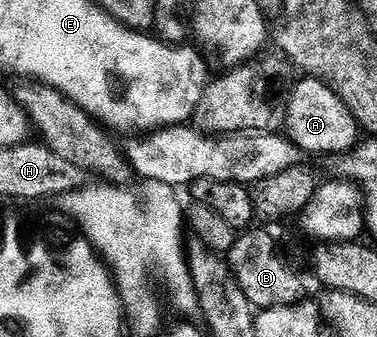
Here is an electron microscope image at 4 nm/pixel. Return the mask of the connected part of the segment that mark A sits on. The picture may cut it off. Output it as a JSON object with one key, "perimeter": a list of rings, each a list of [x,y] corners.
{"perimeter":[[[306,76],[295,86],[285,129],[299,151],[310,154],[342,154],[353,151],[360,141],[360,123],[338,91],[321,77]]]}

